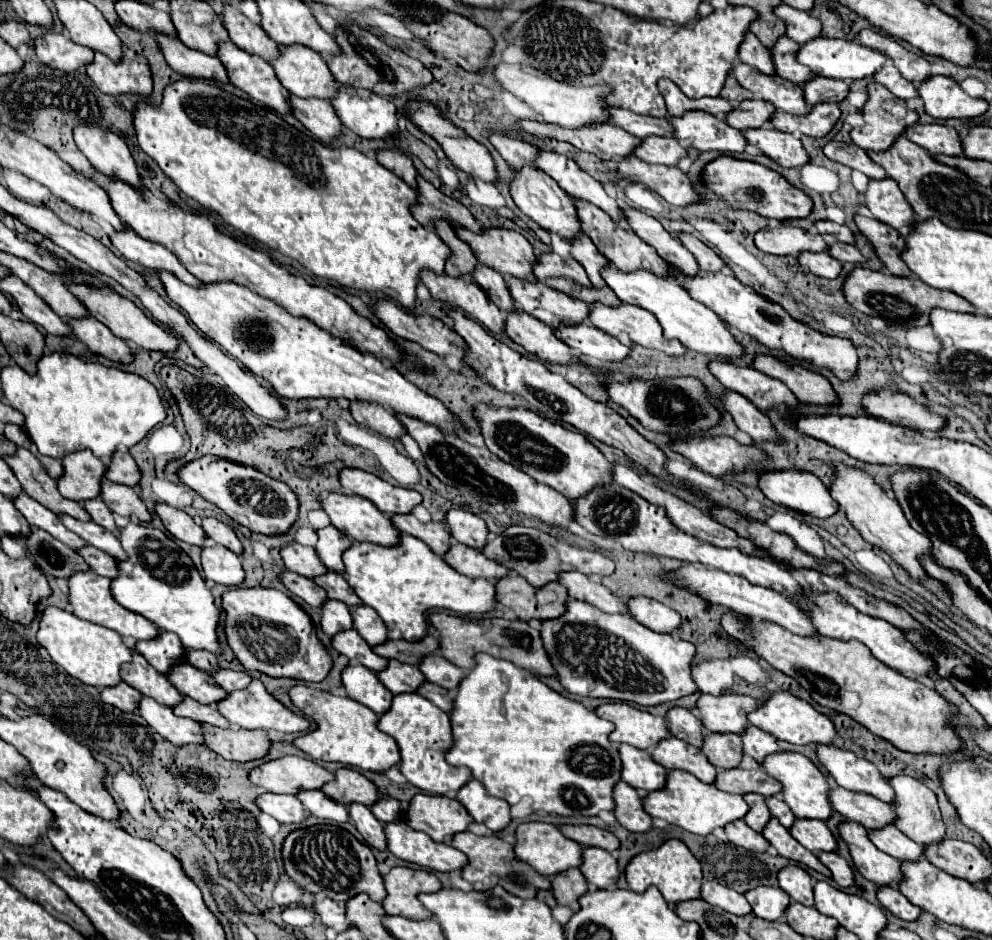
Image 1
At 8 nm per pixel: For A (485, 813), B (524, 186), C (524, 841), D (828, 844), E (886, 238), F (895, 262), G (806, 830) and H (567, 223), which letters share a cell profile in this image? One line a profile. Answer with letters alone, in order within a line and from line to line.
A
B H
C
D G
E F

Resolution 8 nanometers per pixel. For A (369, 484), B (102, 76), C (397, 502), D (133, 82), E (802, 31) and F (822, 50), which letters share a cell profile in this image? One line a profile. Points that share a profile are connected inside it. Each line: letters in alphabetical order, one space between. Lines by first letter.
A C
B D
E
F

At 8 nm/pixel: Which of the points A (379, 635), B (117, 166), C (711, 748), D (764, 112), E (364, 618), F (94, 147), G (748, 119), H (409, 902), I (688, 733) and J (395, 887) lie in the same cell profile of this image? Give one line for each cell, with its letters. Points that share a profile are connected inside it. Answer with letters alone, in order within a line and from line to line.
A E
B F
C
D G
H J
I

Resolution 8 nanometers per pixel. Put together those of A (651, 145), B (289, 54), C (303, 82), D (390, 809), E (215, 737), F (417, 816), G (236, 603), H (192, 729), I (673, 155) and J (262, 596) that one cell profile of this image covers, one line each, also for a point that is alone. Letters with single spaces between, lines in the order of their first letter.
A I
B C
D
E
F
G J
H

